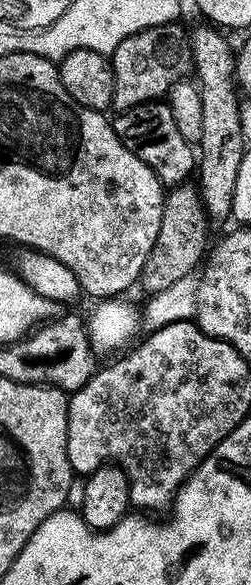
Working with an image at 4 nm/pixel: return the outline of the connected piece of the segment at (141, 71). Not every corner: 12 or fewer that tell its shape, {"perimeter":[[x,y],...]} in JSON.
{"perimeter":[[180,22],[143,29],[111,53],[112,110],[168,96],[191,71]]}

